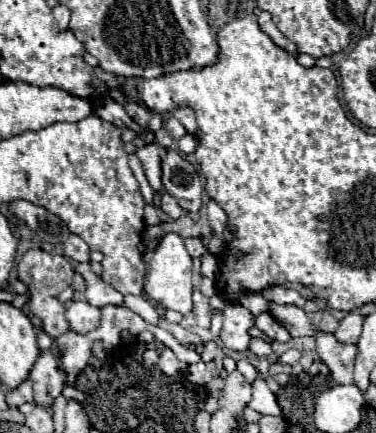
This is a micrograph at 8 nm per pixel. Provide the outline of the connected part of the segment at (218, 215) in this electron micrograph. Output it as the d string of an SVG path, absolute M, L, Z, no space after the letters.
M209 201L209 203L207 203L207 217L209 217L209 223L211 223L211 227L215 229L215 233L217 233L217 237L219 237L221 241L231 239L231 233L225 231L227 215L225 215L225 211L223 211L215 201Z

